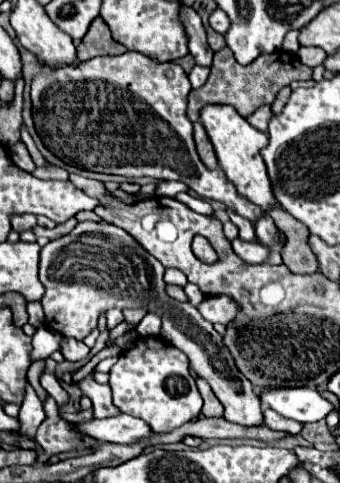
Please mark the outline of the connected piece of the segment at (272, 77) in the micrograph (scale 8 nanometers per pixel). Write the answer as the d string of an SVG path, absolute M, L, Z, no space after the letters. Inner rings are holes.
M223 47L213 57L213 65L211 65L211 73L209 73L207 83L203 87L193 89L189 93L187 117L191 121L197 121L201 107L205 107L207 103L227 103L227 105L235 105L235 109L243 117L247 117L253 111L257 111L261 105L271 105L275 101L275 97L277 97L277 91L283 89L283 87L287 87L295 79L299 79L299 81L311 79L311 69L307 65L303 65L297 55L293 55L289 51L279 49L279 51L271 53L271 55L257 57L251 65L239 65L235 61L235 55L227 47Z

